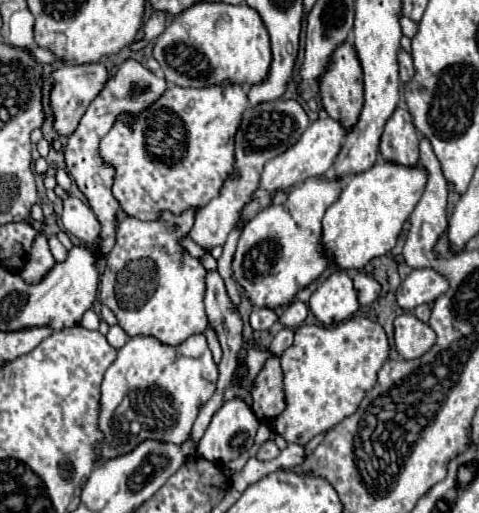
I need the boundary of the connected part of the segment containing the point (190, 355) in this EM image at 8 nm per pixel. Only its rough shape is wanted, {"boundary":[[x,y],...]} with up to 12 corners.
{"boundary":[[204,333],[130,337],[102,381],[102,459],[186,441],[216,391]]}

